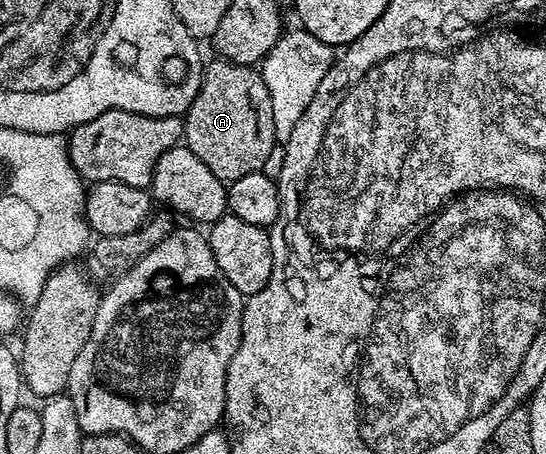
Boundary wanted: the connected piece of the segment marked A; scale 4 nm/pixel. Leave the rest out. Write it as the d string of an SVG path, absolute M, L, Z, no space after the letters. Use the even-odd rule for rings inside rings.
M215 60L202 71L202 83L198 95L187 108L182 132L184 145L197 156L218 179L224 183L240 180L240 176L259 173L262 166L270 158L270 153L276 150L272 120L272 102L269 100L268 88L261 73L254 66L237 66L235 63Z

